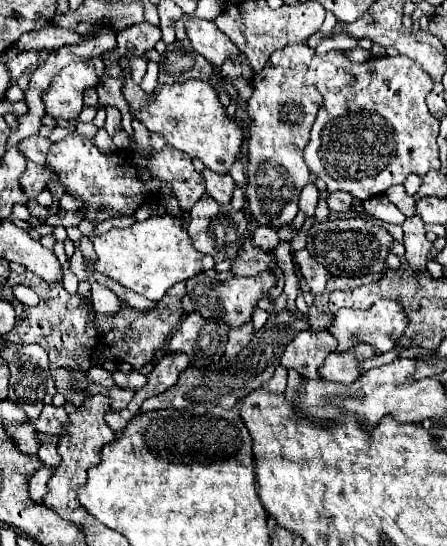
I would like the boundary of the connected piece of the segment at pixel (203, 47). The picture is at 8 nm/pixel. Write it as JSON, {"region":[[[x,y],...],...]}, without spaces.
{"region":[[[192,17],[184,23],[184,29],[192,47],[204,55],[216,67],[216,71],[226,57],[234,57],[238,53],[238,47],[216,27],[214,21]]]}

